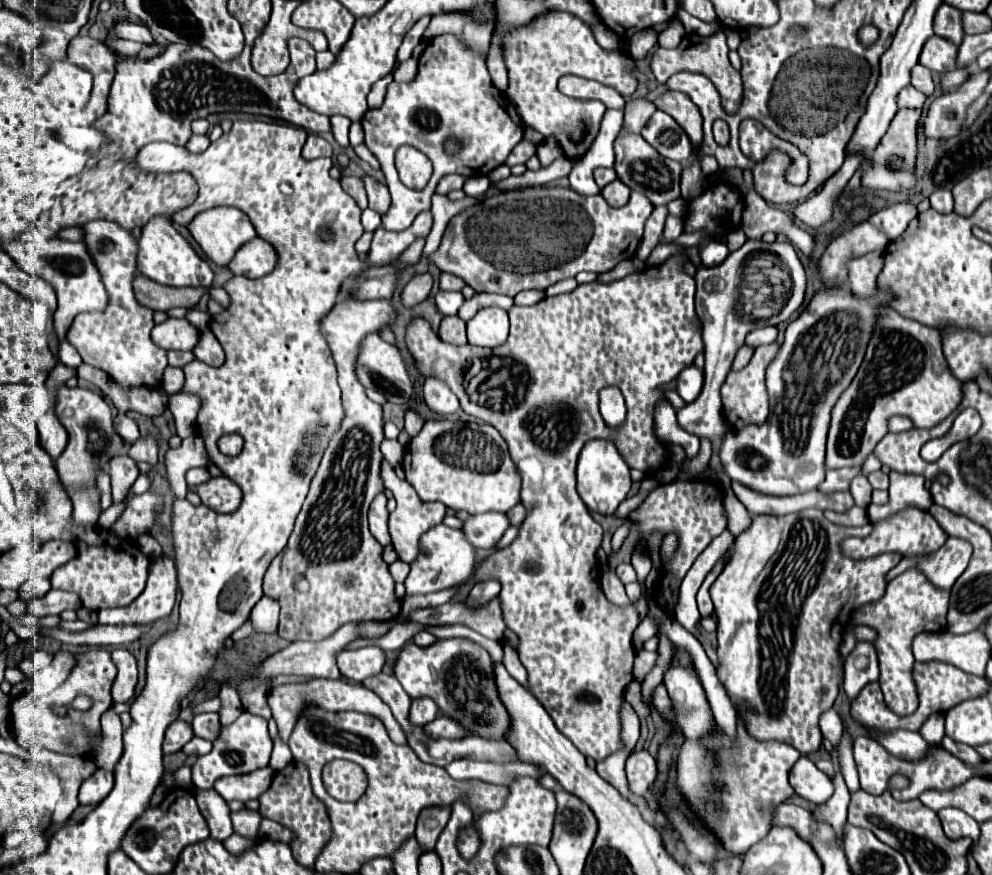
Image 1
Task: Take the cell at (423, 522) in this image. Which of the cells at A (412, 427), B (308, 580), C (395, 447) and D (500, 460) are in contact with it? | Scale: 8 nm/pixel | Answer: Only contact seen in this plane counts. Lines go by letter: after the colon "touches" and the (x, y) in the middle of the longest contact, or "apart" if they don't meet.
A: apart
B: touches (380, 474)
C: touches (389, 463)
D: touches (420, 497)

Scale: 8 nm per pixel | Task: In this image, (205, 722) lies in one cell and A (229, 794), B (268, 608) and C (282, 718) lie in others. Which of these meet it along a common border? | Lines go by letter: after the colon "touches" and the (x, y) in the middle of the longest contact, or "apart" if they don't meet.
A: apart
B: apart
C: apart

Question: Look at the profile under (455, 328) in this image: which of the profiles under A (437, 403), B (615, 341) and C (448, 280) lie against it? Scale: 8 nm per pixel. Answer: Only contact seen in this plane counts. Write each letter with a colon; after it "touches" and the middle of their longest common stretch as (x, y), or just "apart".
A: apart
B: touches (451, 343)
C: apart

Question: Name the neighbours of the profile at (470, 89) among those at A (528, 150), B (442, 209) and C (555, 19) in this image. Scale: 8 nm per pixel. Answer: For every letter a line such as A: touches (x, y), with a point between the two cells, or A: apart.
A: touches (511, 151)
B: touches (430, 201)
C: touches (515, 109)

